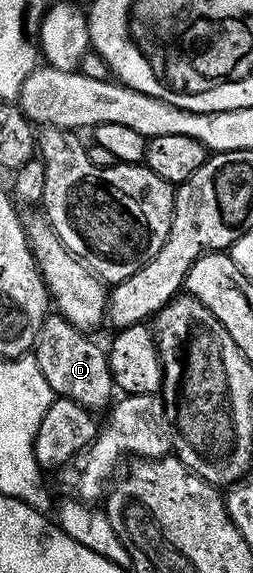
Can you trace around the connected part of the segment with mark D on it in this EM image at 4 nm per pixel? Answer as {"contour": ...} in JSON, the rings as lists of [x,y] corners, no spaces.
{"contour":[[[50,314],[45,317],[37,335],[35,359],[39,370],[43,370],[43,378],[47,378],[51,390],[58,397],[73,399],[88,410],[105,410],[114,403],[115,385],[111,378],[106,349],[102,345],[100,348],[93,338],[71,326],[71,322],[67,322],[61,315]]]}

